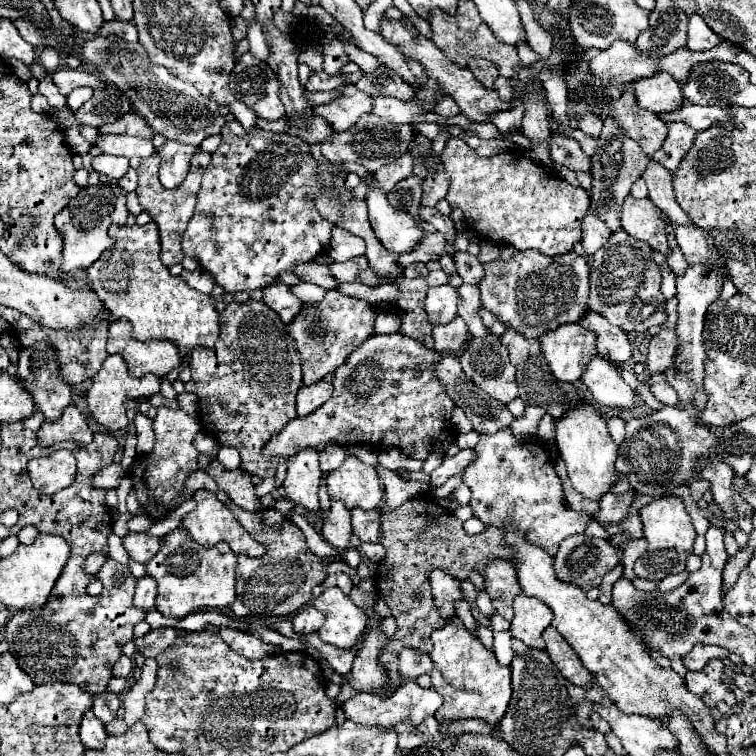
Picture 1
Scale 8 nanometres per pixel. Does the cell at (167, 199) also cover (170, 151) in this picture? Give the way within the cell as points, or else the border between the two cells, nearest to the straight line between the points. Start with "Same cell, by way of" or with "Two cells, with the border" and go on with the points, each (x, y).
Two cells, with the border (155, 153), (161, 159), (158, 175), (161, 184), (165, 188), (173, 189), (181, 186), (183, 180), (187, 177), (189, 168)

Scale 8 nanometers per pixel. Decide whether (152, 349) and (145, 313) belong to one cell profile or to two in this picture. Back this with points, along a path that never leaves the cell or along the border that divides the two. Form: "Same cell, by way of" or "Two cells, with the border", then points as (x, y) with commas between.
Two cells, with the border (114, 319), (127, 318), (127, 320), (130, 320), (133, 338), (140, 341), (150, 339), (170, 340), (183, 355)

